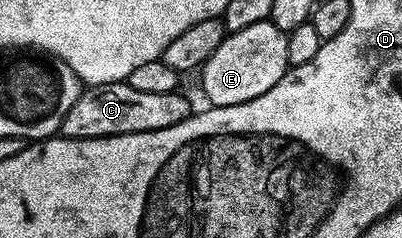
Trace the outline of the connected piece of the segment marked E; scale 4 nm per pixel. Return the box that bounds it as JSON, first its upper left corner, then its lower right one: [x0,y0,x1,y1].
[198,19,290,107]

